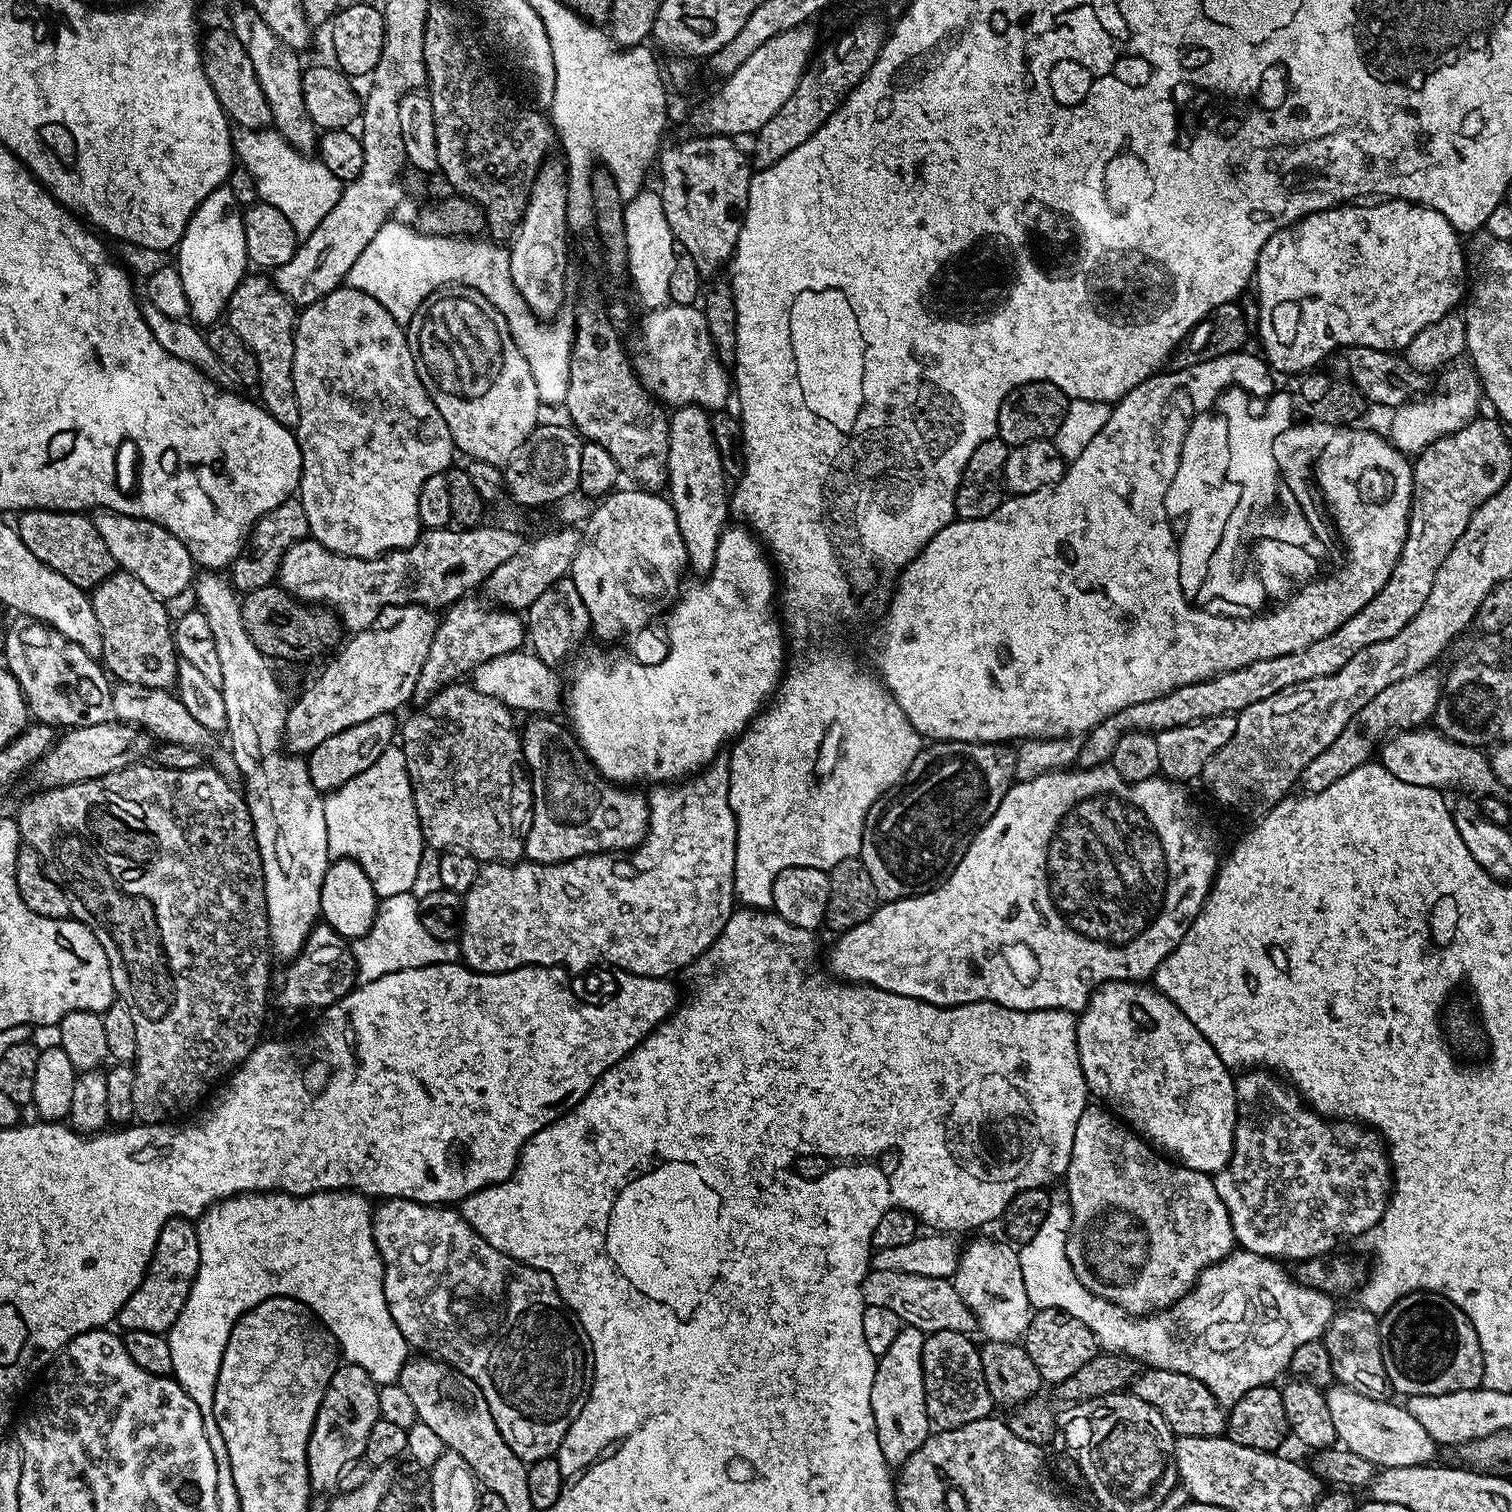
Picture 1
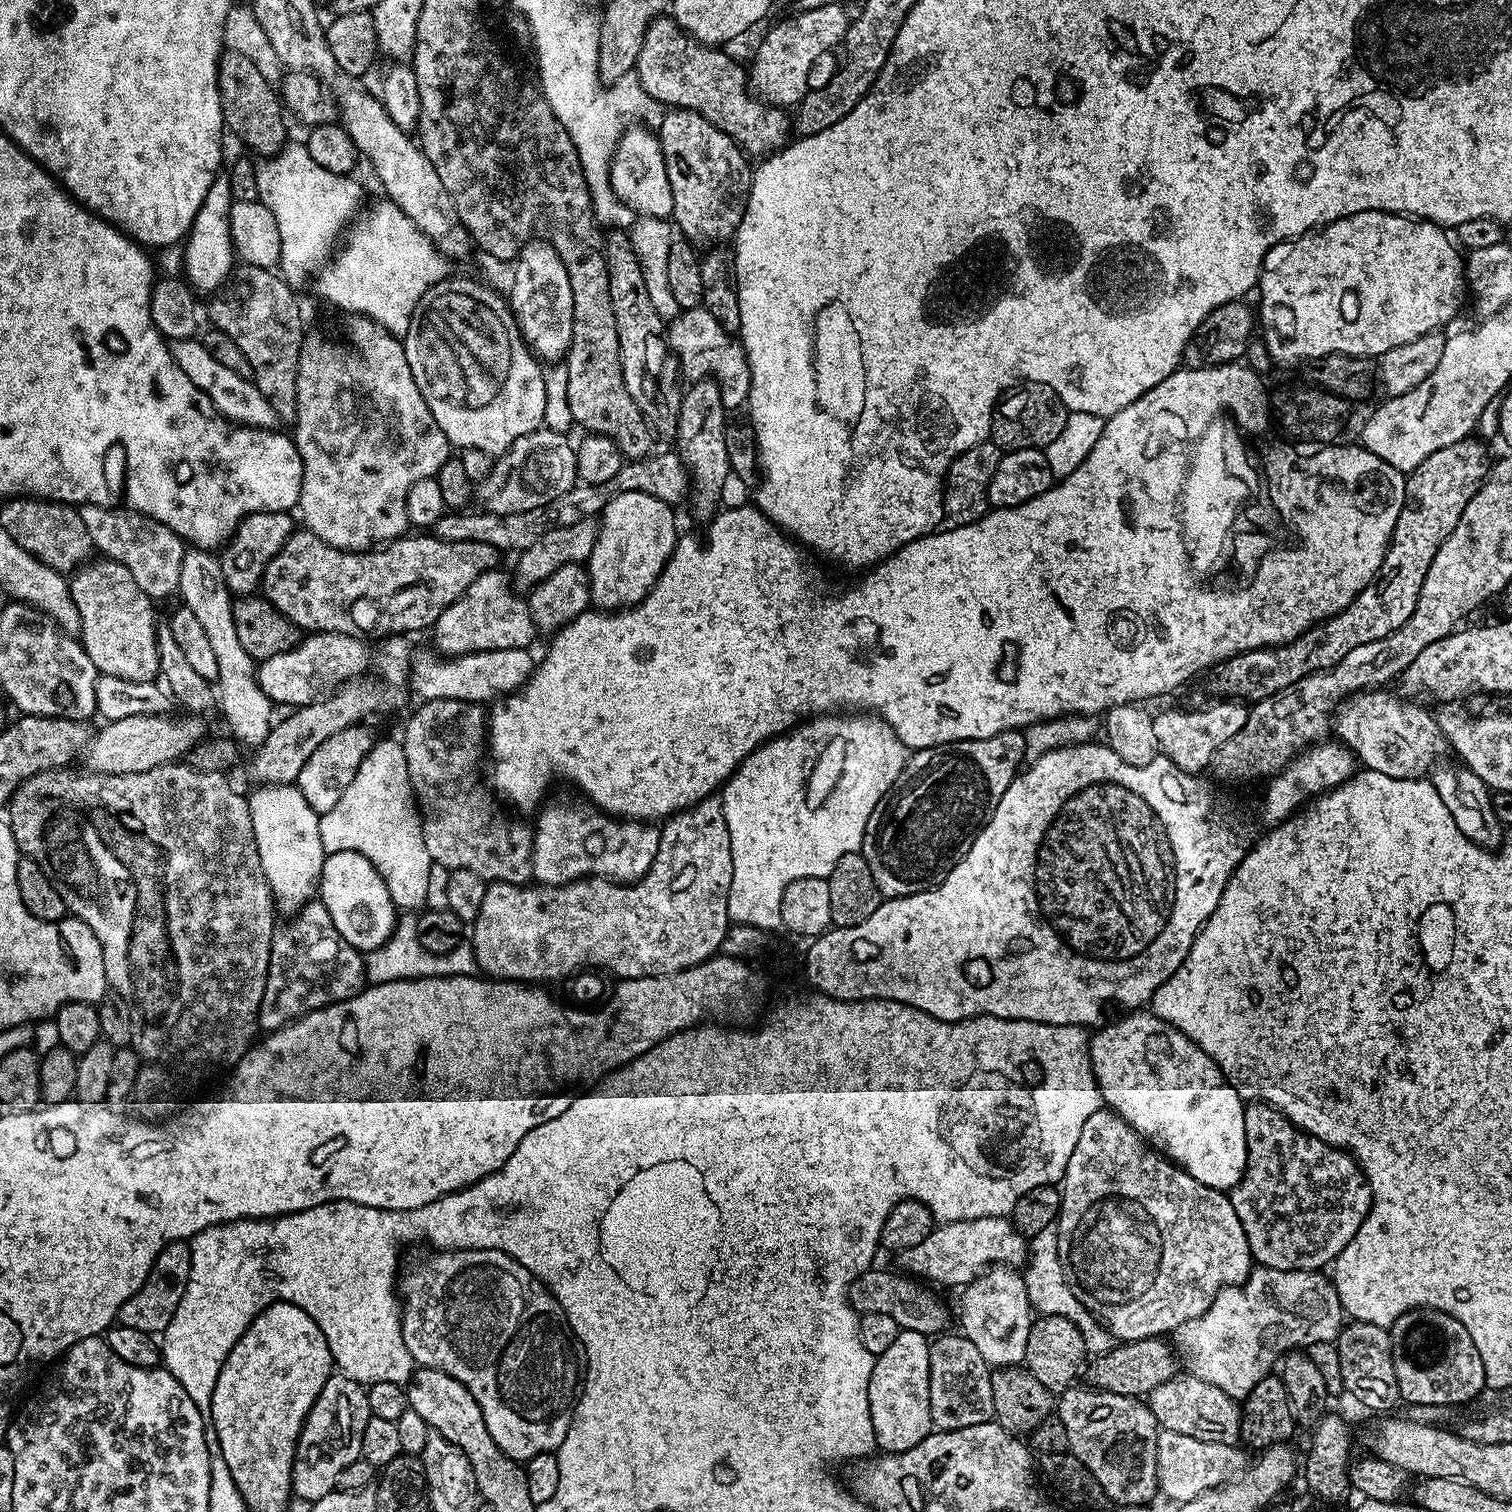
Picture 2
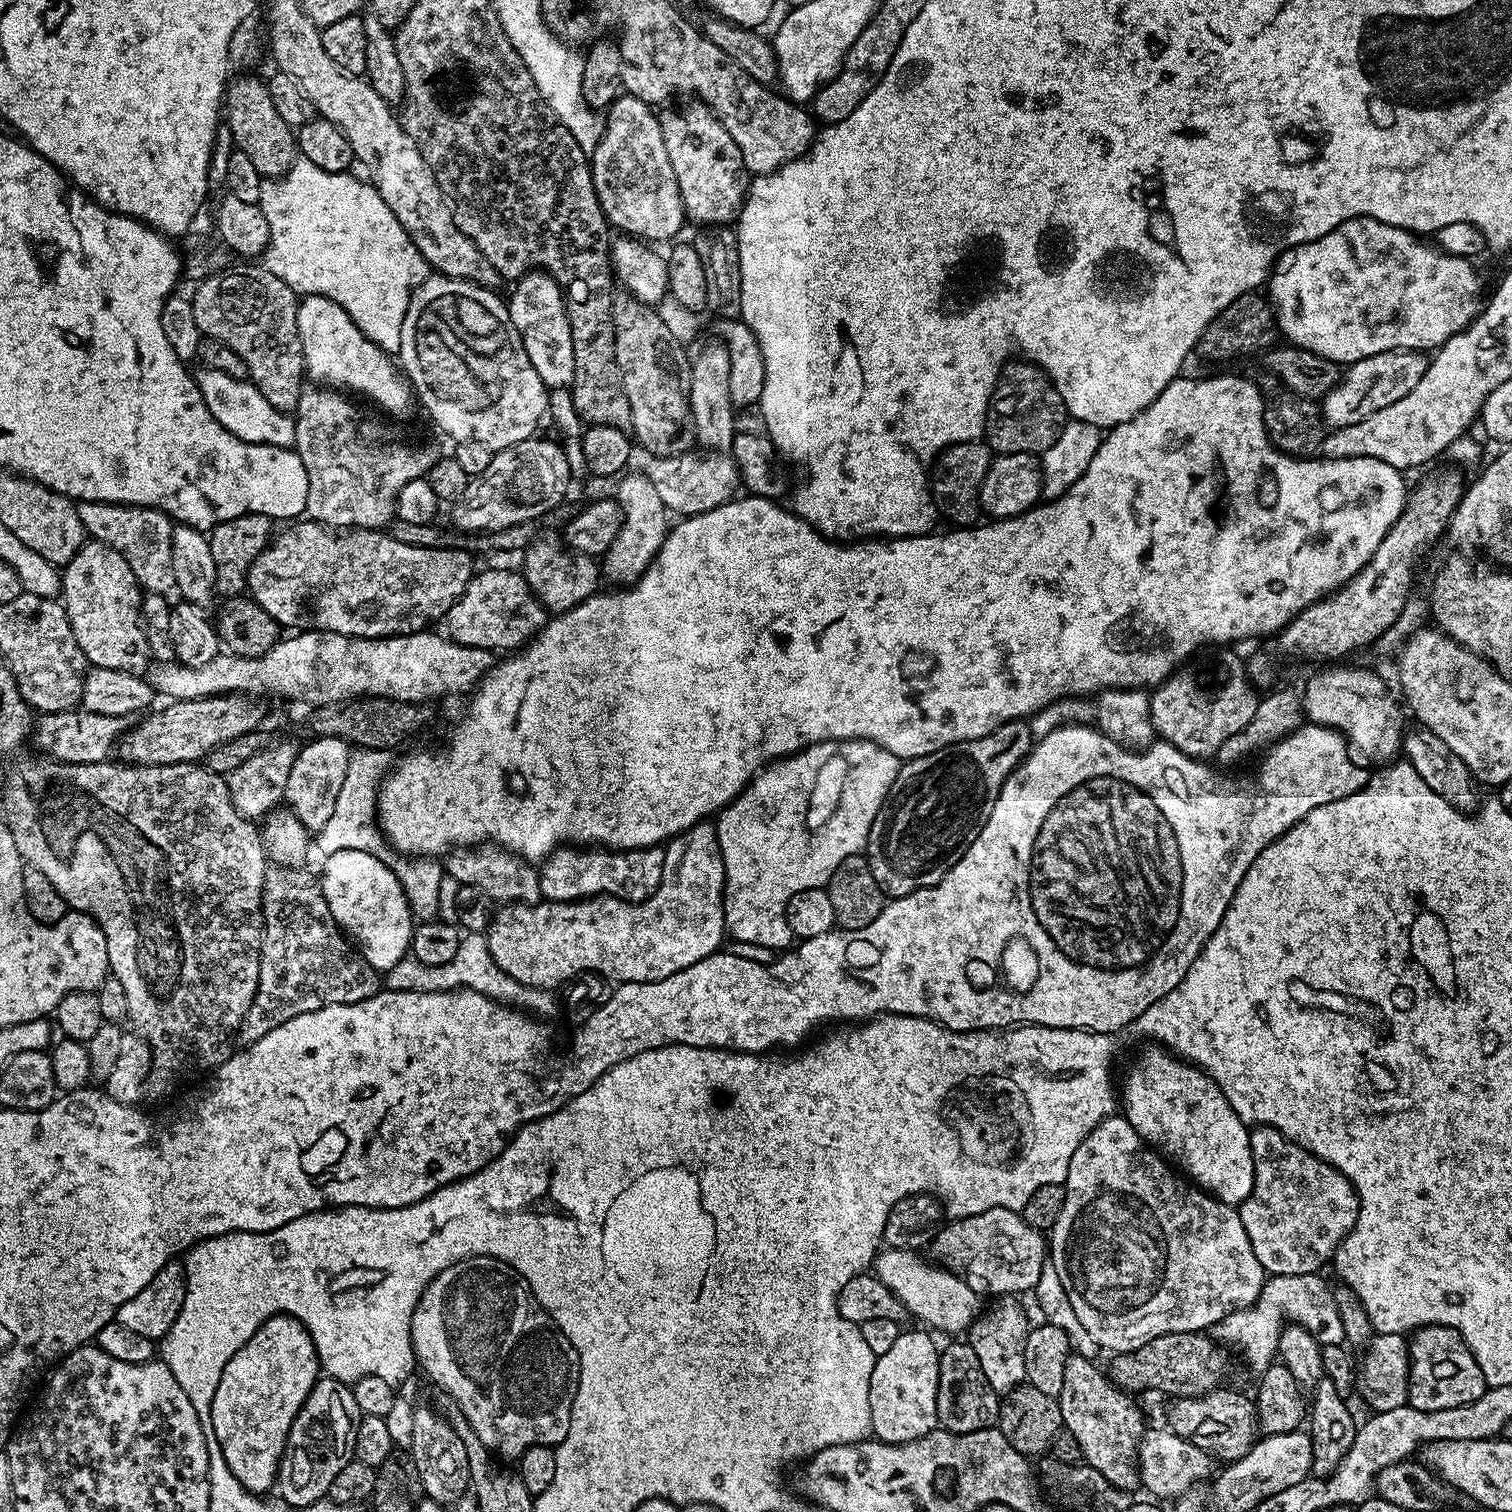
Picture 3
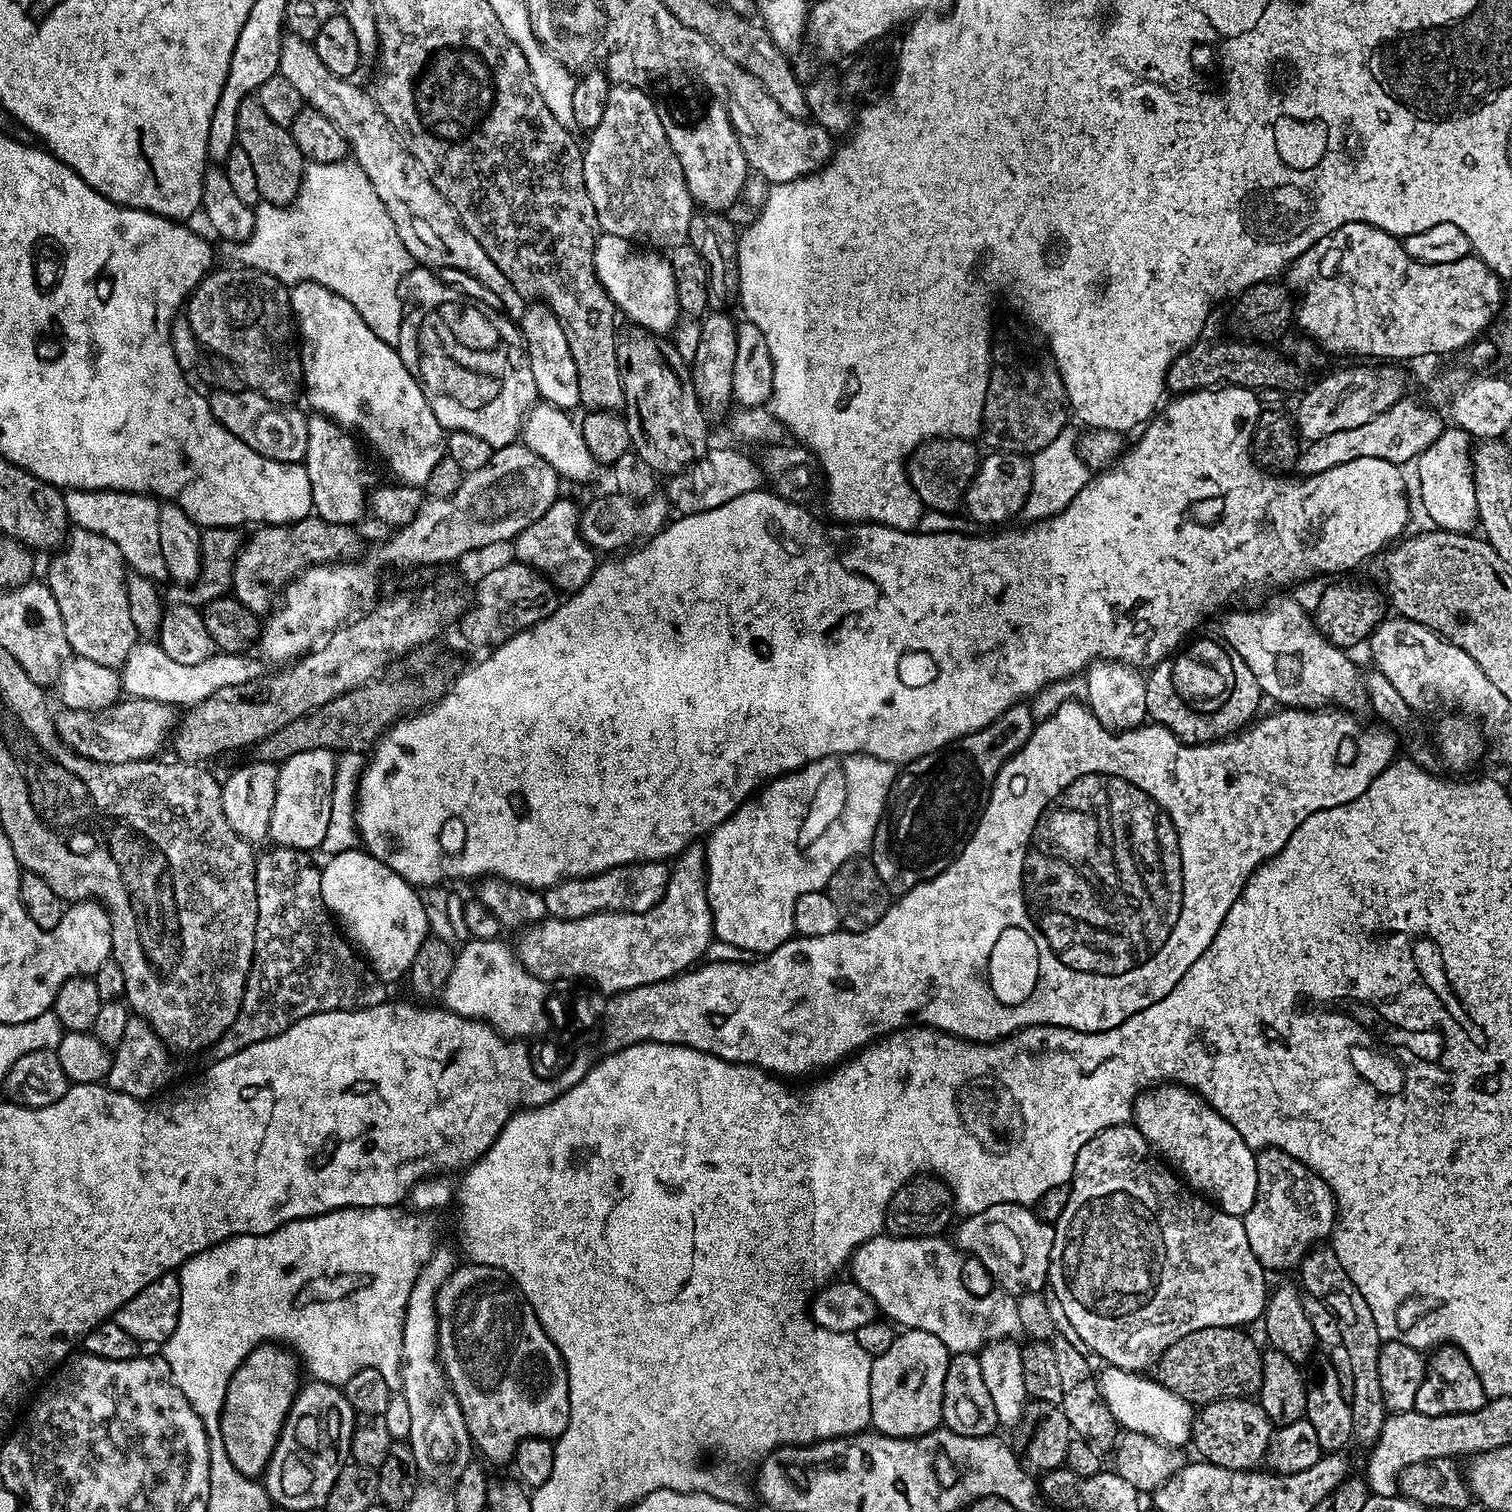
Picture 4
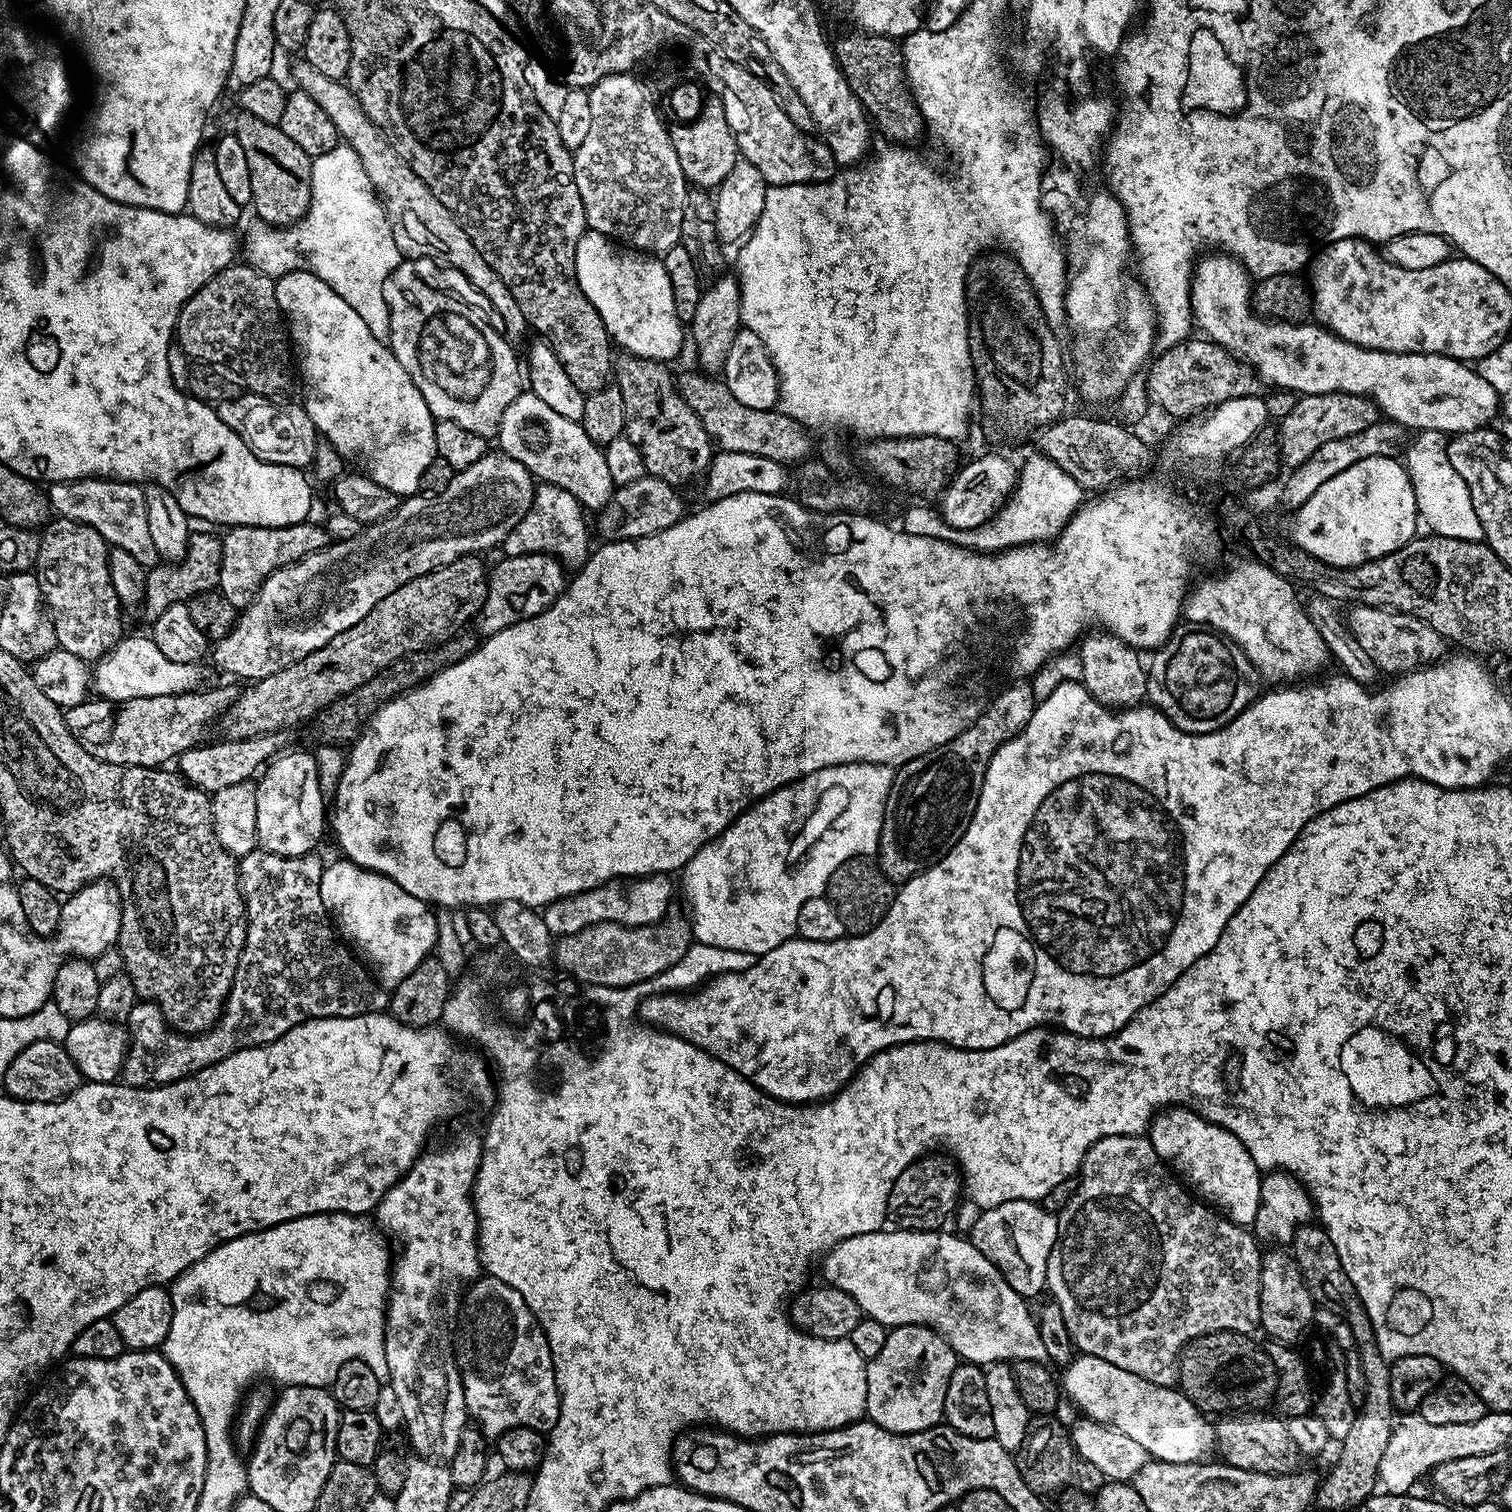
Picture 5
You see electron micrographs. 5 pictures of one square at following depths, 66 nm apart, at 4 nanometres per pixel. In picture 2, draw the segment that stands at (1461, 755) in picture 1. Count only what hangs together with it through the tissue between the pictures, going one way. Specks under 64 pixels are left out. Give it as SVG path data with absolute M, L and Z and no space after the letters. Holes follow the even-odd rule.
M1369 690L1357 692L1345 699L1339 705L1334 716L1334 732L1339 739L1354 753L1355 759L1360 760L1365 769L1378 774L1390 774L1390 778L1415 780L1423 777L1449 751L1448 740L1442 734L1435 715L1416 704L1407 704L1396 696L1391 696L1388 690Z

